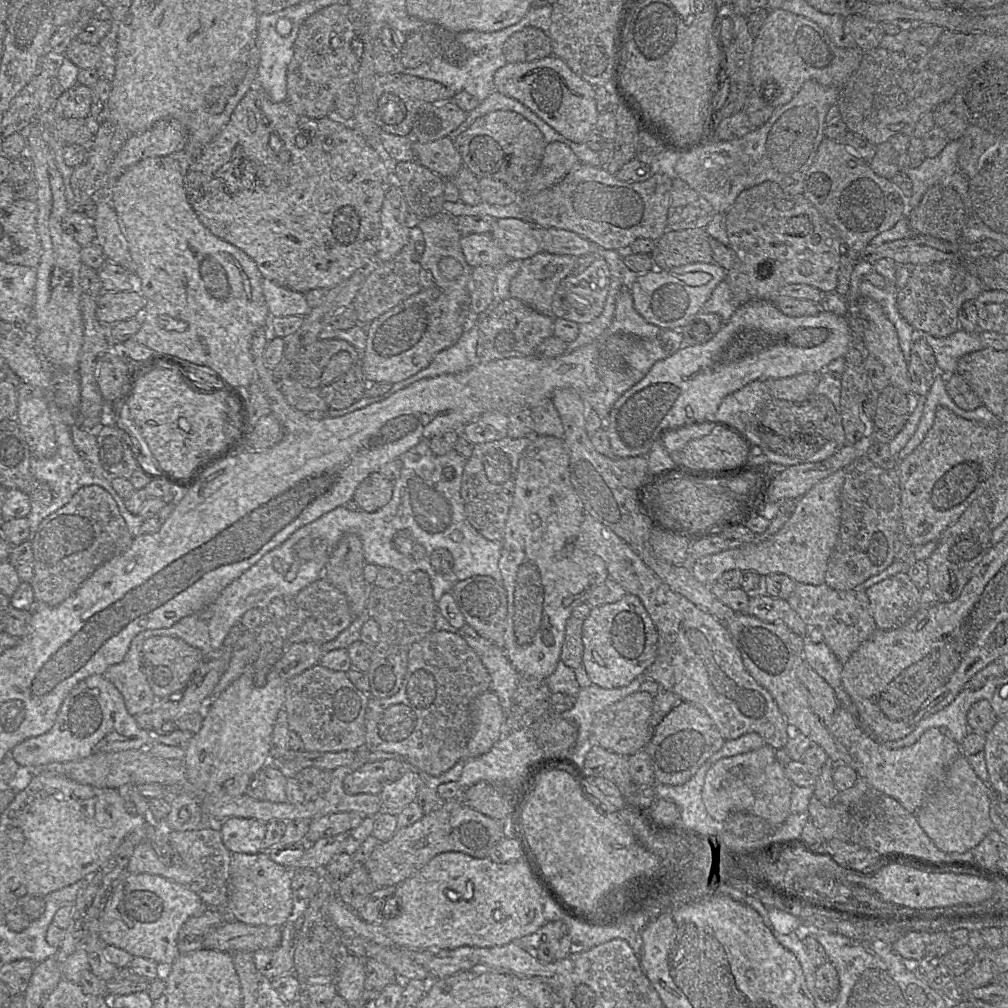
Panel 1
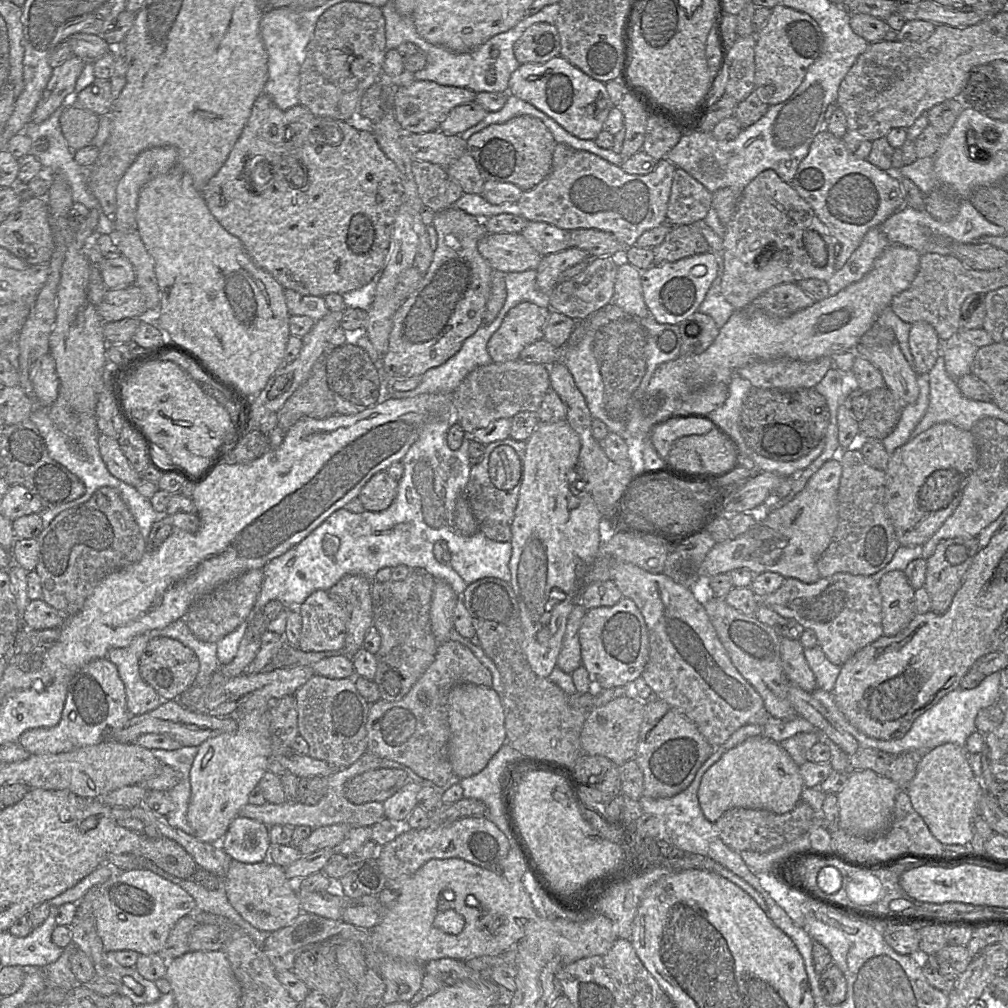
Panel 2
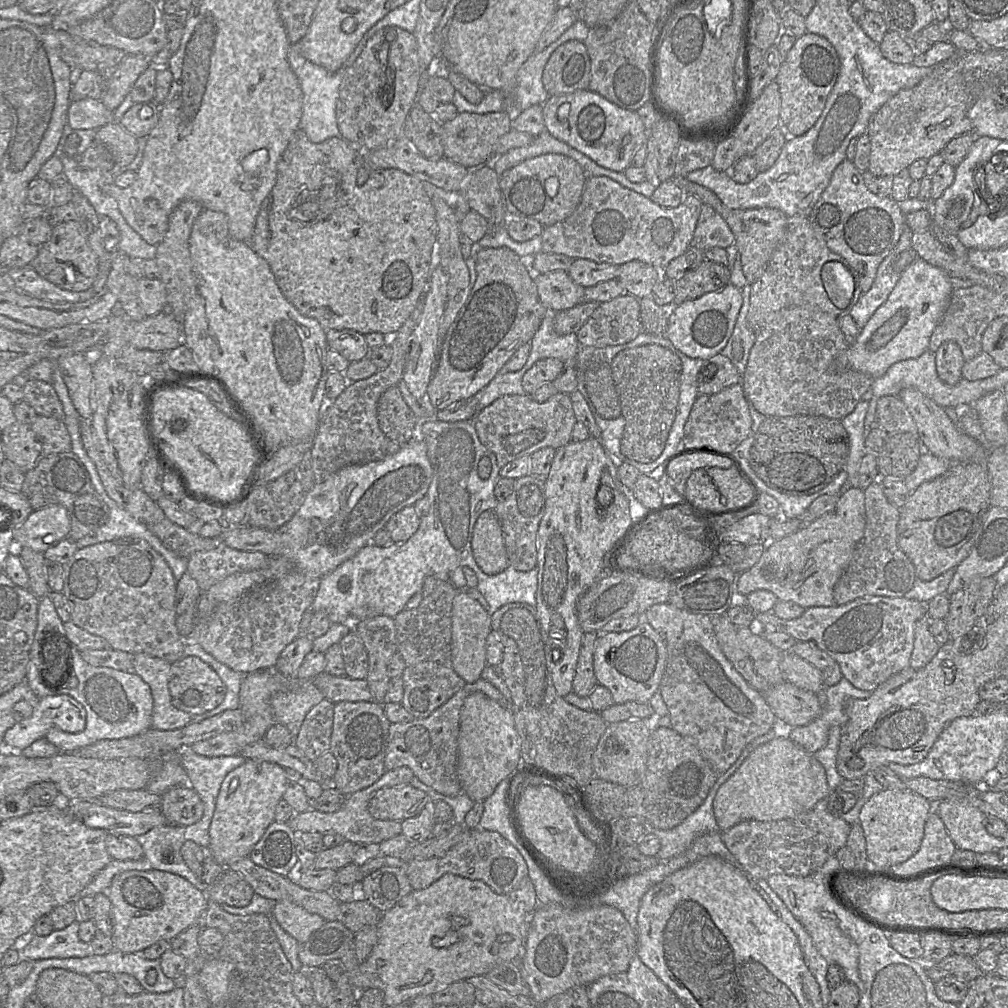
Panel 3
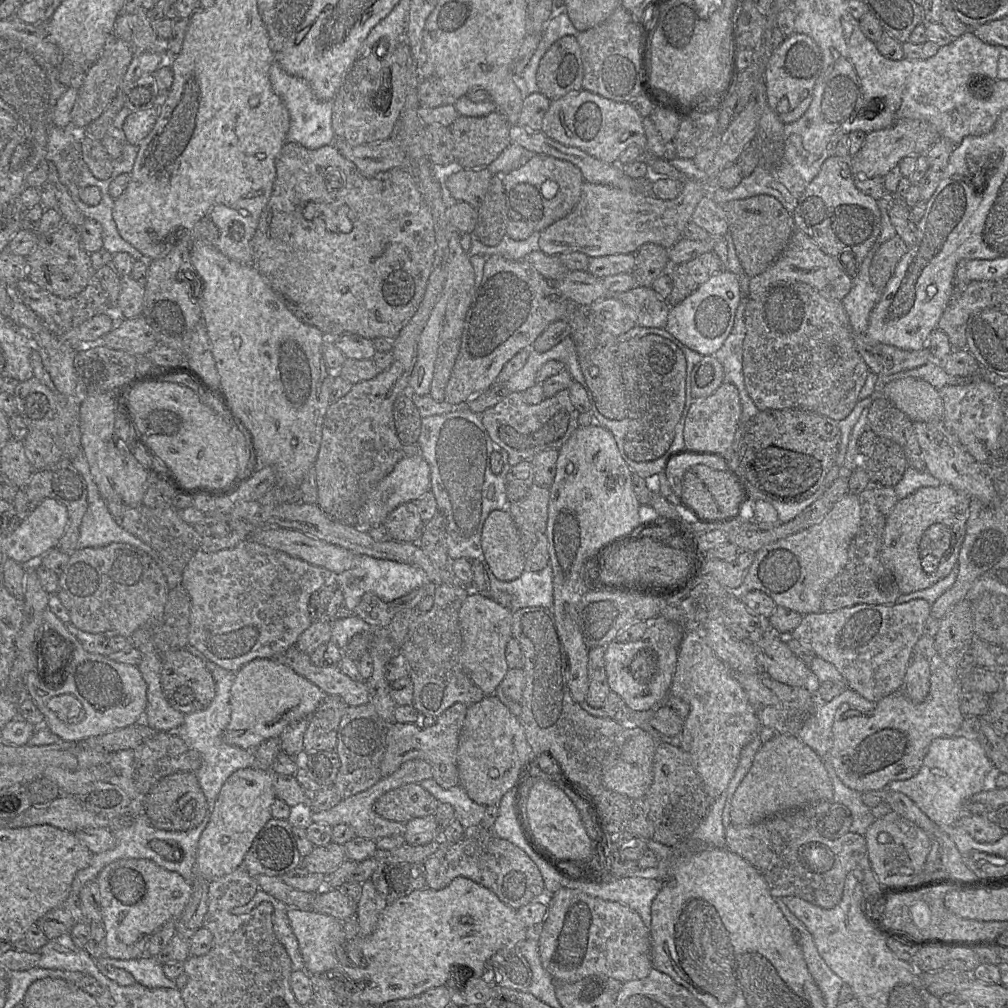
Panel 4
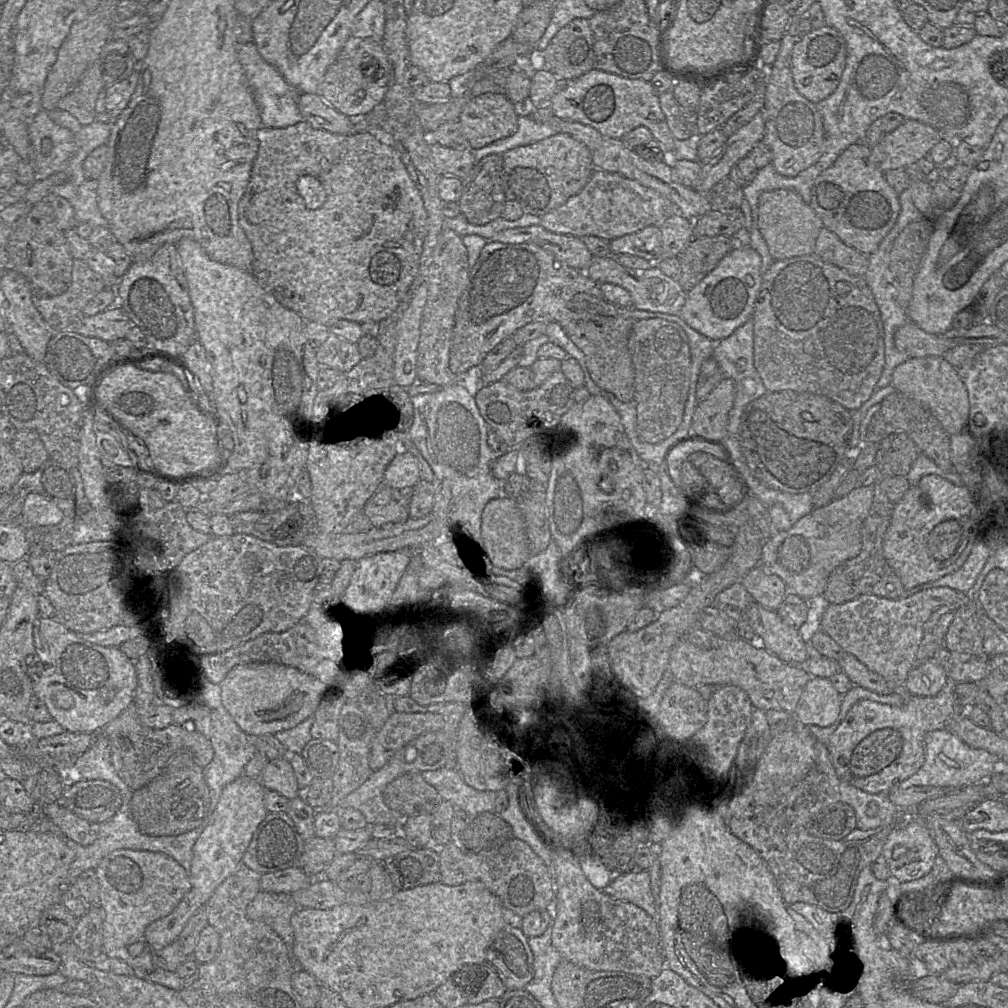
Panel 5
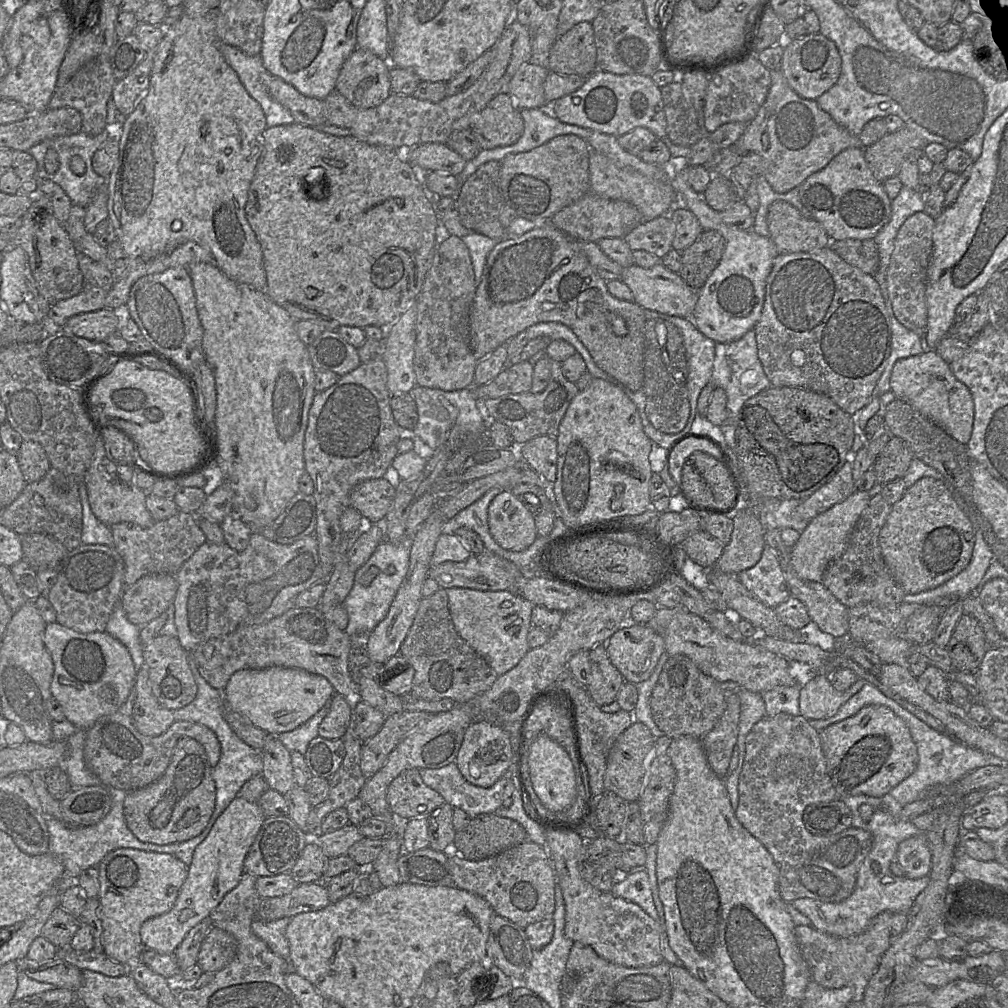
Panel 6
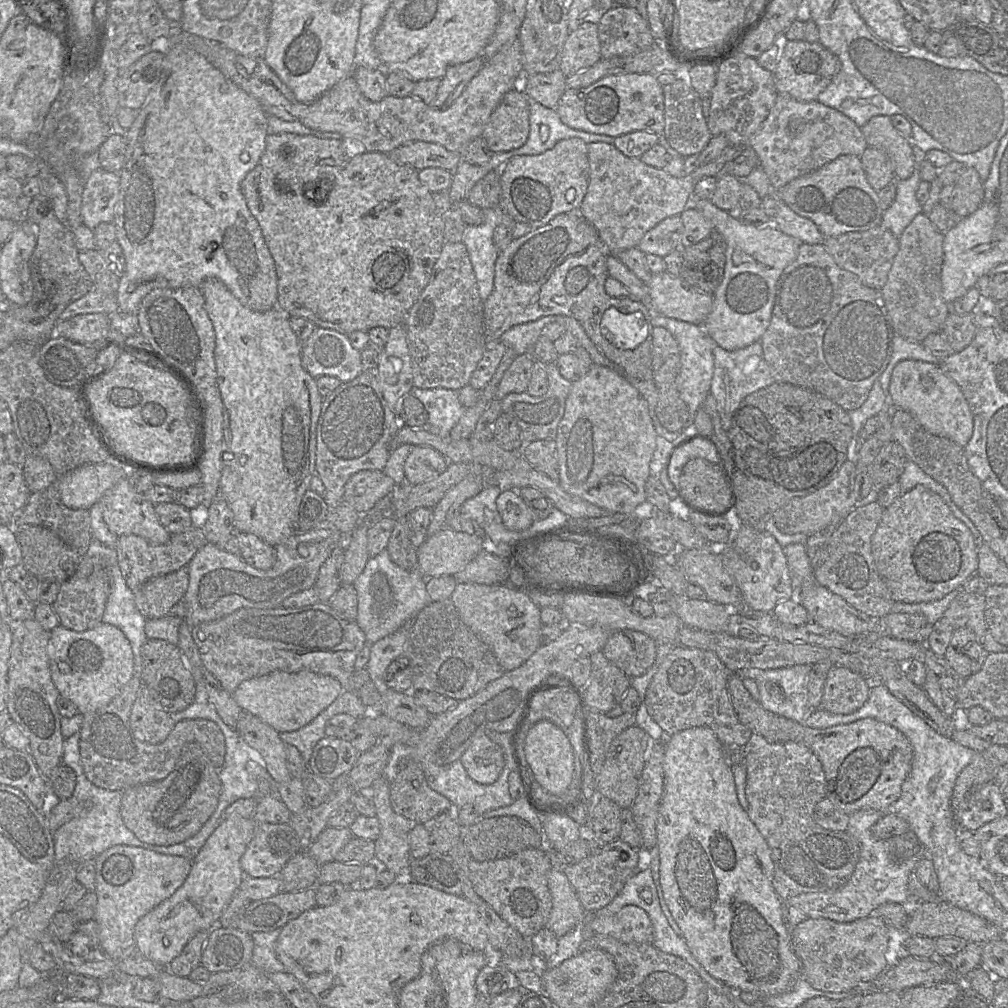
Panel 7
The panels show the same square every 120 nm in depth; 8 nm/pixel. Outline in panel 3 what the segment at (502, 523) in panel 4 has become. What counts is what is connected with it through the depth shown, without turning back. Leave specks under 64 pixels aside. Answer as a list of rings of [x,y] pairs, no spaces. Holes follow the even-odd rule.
[[[495,508],[483,511],[474,526],[473,547],[486,572],[499,573],[511,563]]]

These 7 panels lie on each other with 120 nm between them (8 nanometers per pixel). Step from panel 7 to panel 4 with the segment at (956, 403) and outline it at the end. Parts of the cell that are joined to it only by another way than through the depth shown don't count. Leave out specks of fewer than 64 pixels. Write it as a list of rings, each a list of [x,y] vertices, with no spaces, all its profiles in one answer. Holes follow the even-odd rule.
[[[894,378],[884,387],[884,395],[913,421],[943,421],[944,405],[938,389],[924,379]]]

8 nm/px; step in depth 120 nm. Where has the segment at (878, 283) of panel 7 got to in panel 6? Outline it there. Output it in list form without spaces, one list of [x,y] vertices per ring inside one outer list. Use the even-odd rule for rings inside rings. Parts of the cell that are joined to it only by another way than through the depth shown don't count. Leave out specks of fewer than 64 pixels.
[[[846,239],[832,241],[828,247],[846,263],[859,268],[861,271],[874,275],[879,266],[879,253],[873,239]]]

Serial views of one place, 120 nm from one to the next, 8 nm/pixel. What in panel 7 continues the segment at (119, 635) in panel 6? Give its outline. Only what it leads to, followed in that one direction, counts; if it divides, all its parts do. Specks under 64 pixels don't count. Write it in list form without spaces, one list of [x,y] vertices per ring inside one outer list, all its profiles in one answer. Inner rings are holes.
[[[92,537],[90,546],[85,556],[100,557],[104,561],[105,565],[108,566],[110,571],[111,587],[106,602],[105,610],[102,616],[102,623],[111,624],[119,628],[129,640],[133,657],[134,657],[134,675],[139,676],[142,672],[143,661],[141,657],[141,649],[144,643],[148,640],[145,633],[146,618],[139,612],[135,605],[134,592],[132,592],[127,586],[117,559],[117,552],[115,547],[108,547],[101,543],[98,539]]]

